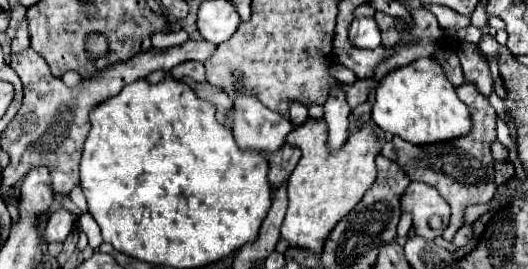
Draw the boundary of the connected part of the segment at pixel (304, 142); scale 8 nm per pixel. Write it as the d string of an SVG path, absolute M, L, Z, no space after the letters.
M307 119L301 127L293 129L291 135L285 137L285 143L299 147L303 155L287 183L289 207L281 225L281 239L285 239L291 247L301 247L313 253L323 251L333 227L361 201L363 193L373 185L377 175L375 155L385 143L383 137L379 137L379 127L373 121L363 123L357 133L349 135L347 143L339 151L327 151L325 139L327 127L323 119Z

